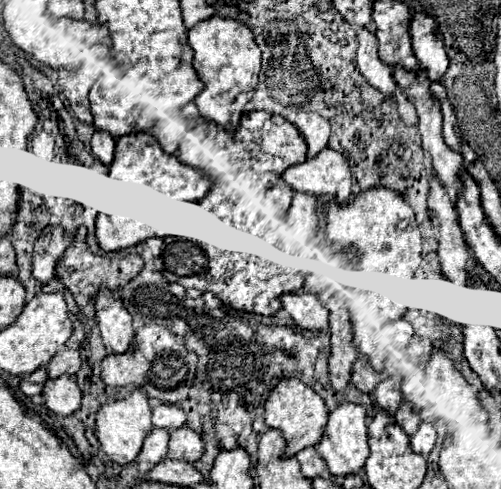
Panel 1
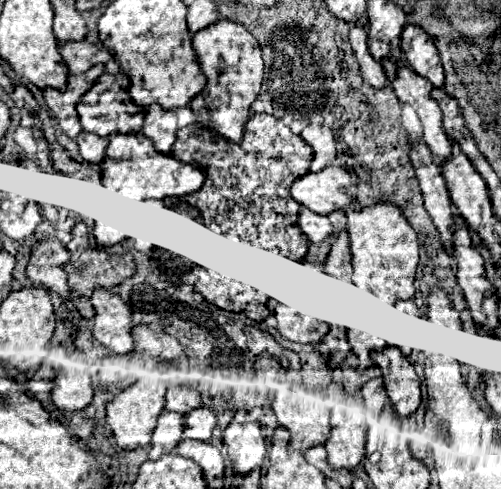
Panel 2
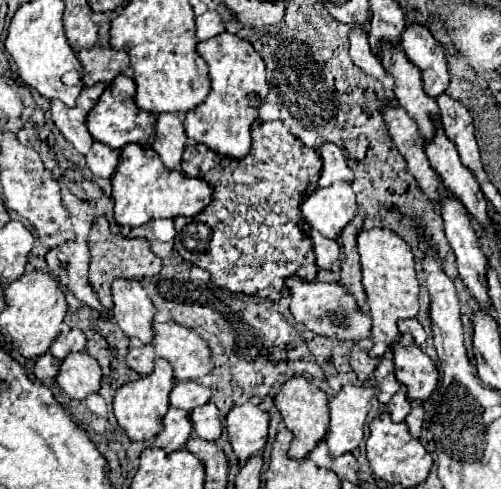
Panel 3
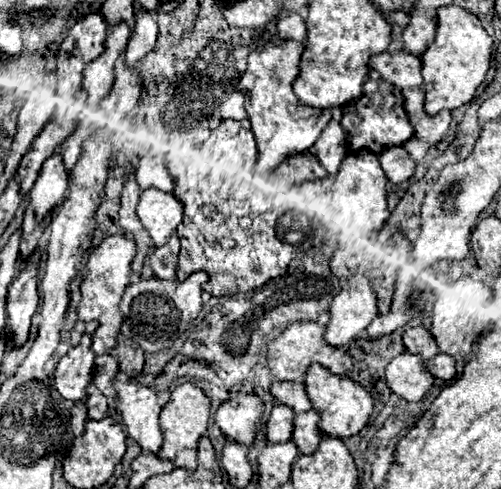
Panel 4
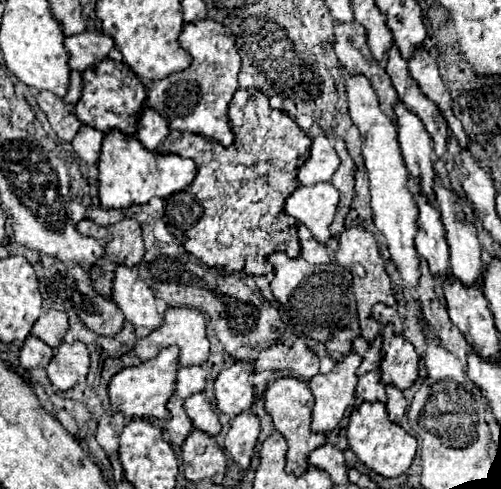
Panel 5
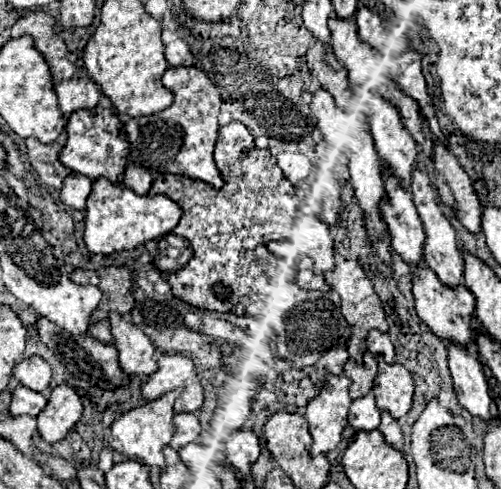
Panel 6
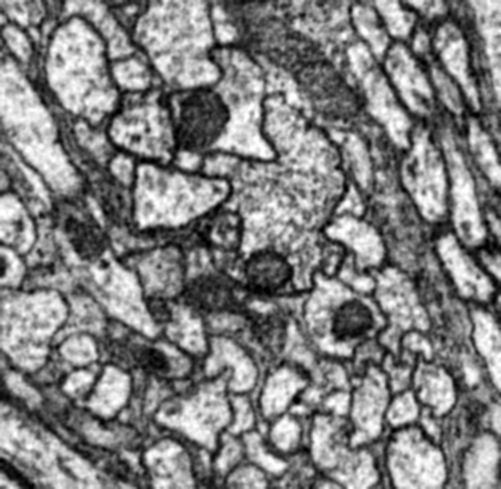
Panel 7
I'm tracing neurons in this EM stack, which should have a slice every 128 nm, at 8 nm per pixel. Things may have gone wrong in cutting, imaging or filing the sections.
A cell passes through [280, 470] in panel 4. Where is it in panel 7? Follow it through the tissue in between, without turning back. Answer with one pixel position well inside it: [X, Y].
[249, 485]

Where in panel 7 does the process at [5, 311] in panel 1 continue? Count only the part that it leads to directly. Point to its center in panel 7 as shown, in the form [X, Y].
[5, 219]

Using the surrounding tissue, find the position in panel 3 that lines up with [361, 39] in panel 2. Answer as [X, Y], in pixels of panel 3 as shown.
[364, 52]

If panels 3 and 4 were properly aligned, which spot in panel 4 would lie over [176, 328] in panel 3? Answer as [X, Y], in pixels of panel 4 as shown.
[319, 325]

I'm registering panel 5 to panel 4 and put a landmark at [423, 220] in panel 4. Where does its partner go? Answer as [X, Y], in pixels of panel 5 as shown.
[56, 197]

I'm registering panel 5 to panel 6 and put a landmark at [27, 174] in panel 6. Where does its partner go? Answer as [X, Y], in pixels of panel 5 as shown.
[46, 130]

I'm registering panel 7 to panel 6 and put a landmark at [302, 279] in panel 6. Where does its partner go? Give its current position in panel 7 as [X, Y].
[340, 274]

